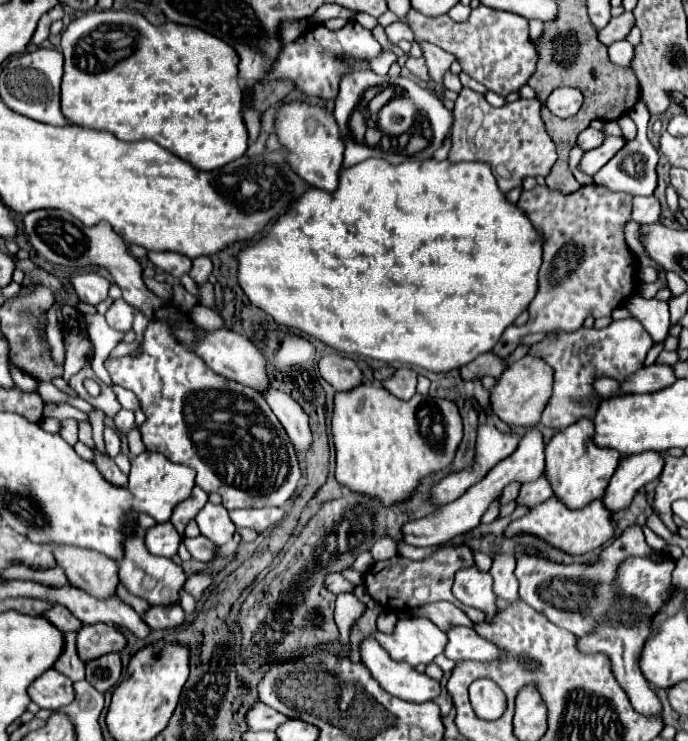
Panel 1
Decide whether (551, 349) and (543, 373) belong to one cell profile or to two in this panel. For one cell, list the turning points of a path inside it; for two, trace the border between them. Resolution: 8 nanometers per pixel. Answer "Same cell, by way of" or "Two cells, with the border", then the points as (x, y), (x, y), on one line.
Two cells, with the border (530, 353), (544, 358), (545, 362), (548, 362), (554, 370), (552, 396), (543, 410), (540, 422)

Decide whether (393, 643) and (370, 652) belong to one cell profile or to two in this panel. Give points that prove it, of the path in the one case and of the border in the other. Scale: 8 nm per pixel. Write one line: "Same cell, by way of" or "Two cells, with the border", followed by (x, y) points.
Two cells, with the border (372, 636), (374, 641), (377, 641), (378, 645), (381, 645), (381, 648), (386, 650), (389, 658), (392, 658), (395, 662), (401, 662)

